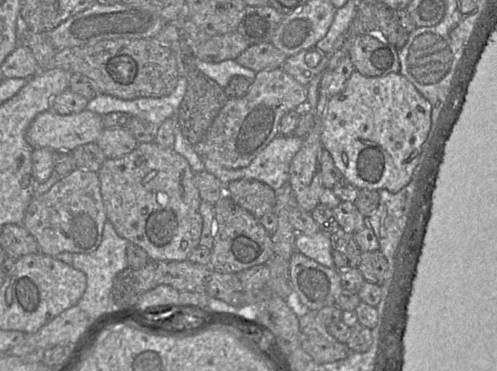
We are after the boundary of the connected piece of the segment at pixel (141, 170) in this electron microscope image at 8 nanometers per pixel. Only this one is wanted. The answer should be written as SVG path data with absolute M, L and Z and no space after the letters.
M141 143L130 153L115 159L105 159L97 172L107 219L117 234L145 250L150 260L188 259L191 251L200 246L203 219L199 212L201 198L194 184L194 171L185 157L173 147L156 143Z

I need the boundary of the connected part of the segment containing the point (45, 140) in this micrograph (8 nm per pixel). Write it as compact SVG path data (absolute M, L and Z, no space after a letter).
M87 109L69 115L48 110L31 122L26 138L33 149L73 151L81 145L97 142L105 129L102 117Z

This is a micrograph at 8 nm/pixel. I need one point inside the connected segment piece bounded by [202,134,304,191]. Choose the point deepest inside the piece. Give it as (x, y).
(271, 165)

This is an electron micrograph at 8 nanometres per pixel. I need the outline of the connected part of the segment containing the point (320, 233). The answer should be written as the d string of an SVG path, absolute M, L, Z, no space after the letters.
M323 228L297 233L295 249L325 266L338 266L330 232Z

